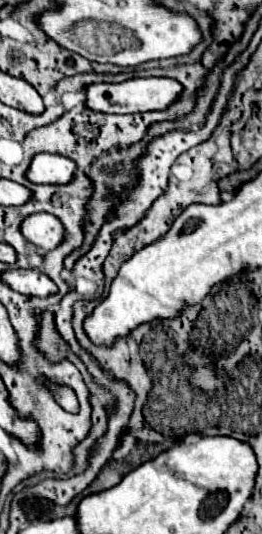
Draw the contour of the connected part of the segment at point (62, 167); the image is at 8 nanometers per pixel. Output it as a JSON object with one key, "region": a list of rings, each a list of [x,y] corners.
{"region":[[[36,154],[26,170],[32,184],[68,184],[74,172],[74,162],[60,154]]]}

